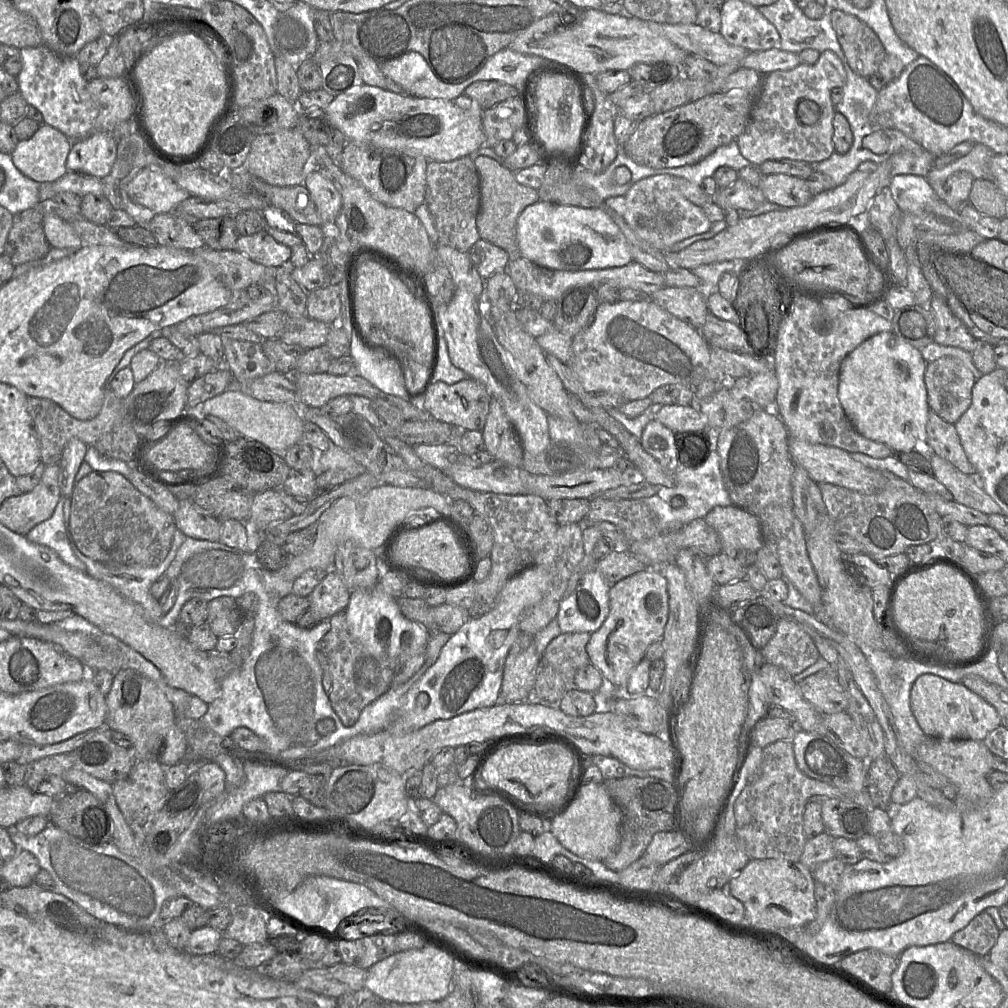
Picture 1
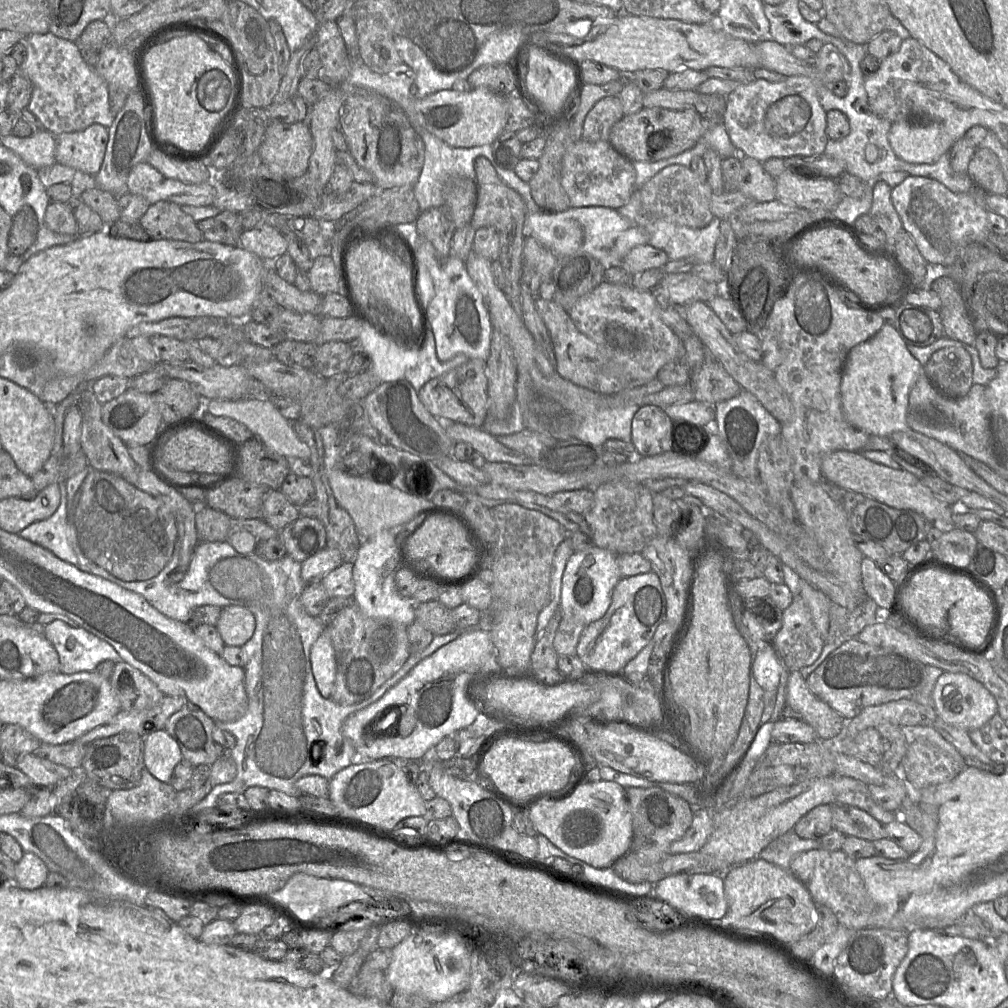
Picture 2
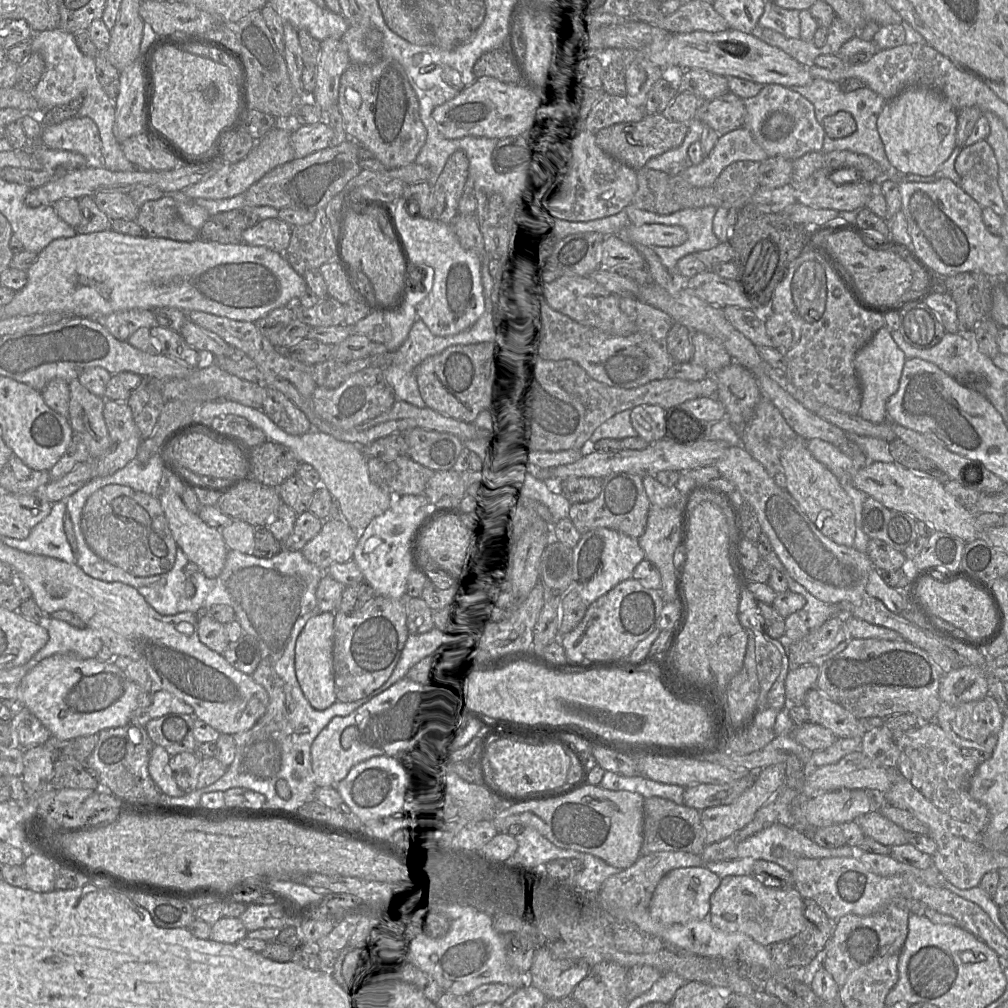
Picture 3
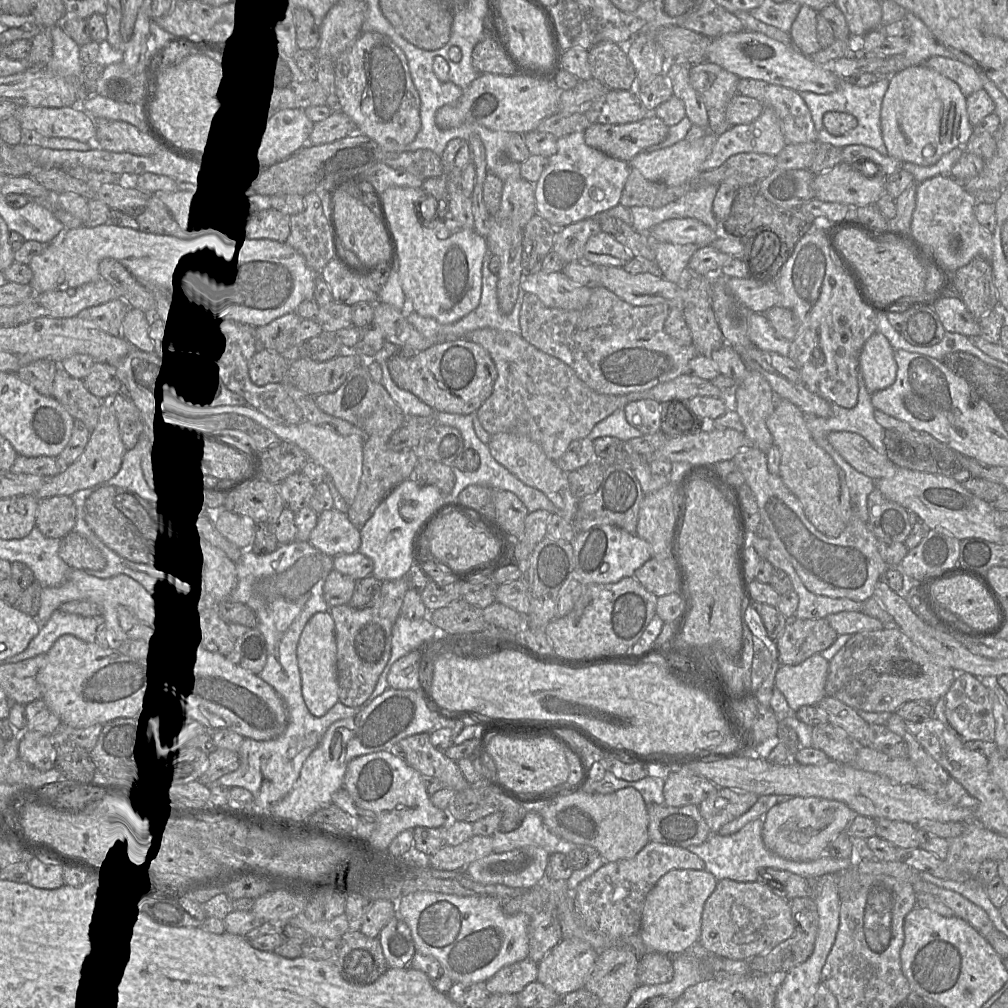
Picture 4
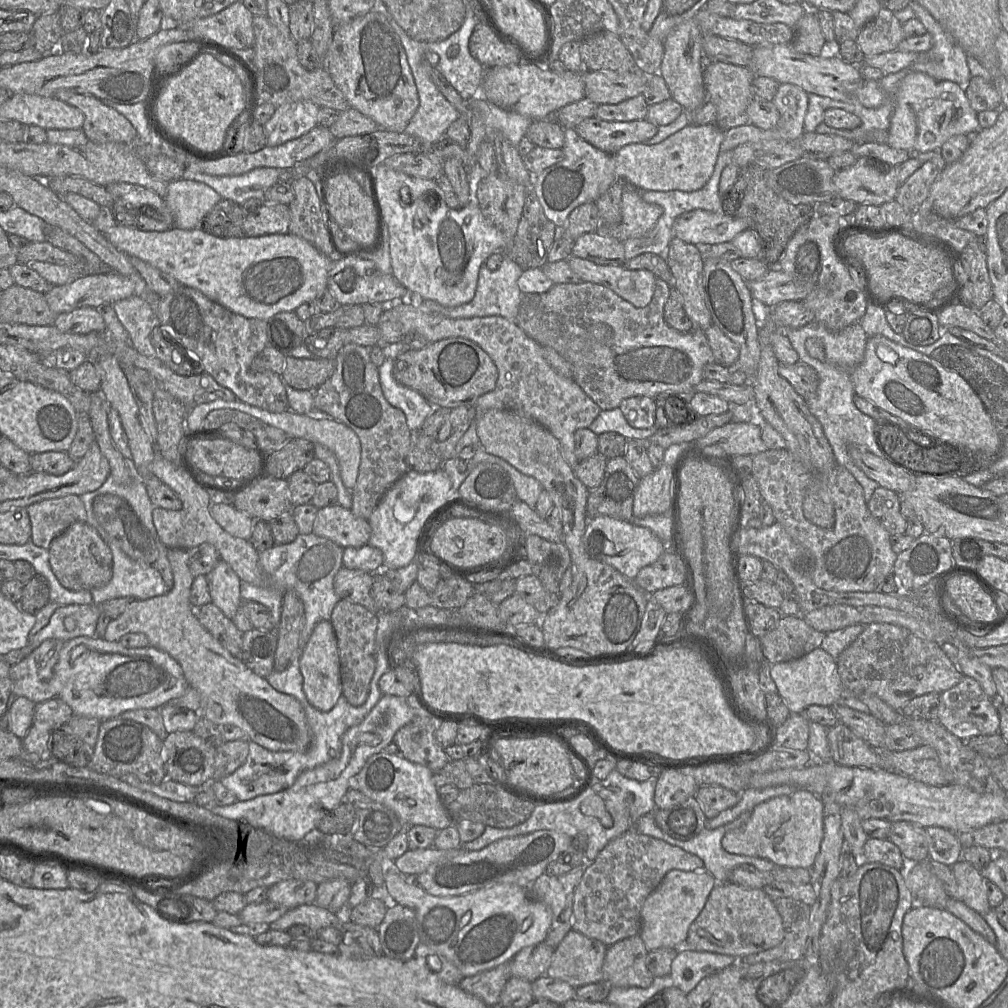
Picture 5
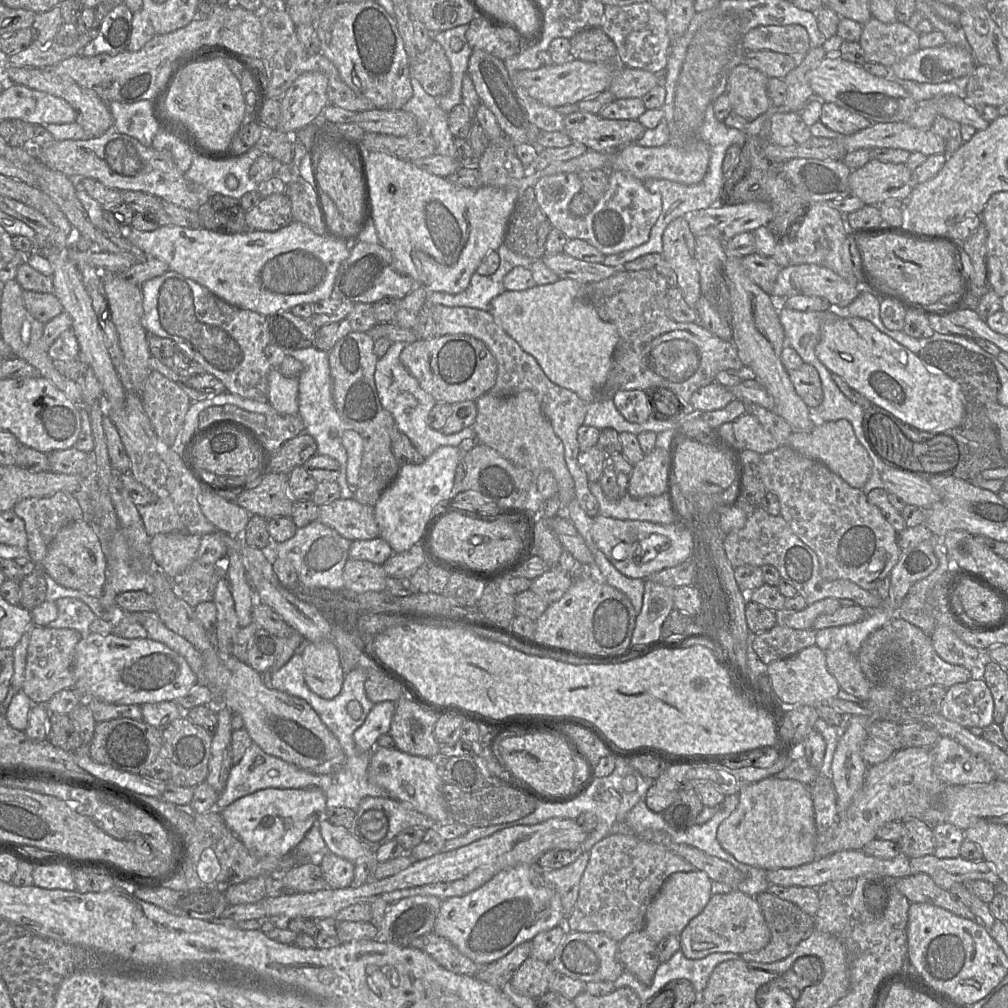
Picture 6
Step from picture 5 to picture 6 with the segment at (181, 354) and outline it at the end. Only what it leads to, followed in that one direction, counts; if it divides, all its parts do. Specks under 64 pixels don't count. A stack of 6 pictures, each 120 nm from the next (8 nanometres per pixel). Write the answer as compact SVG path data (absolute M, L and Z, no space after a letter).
M148 334L151 356L158 358L166 366L181 375L201 375L207 373L203 367L191 359L172 339Z

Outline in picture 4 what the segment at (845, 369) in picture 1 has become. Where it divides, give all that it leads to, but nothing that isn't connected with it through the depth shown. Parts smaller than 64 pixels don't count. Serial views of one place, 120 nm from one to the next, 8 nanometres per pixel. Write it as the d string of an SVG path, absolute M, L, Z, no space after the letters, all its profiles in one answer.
M878 331L865 342L859 355L859 367L870 395L895 382L897 364L894 351L888 339Z

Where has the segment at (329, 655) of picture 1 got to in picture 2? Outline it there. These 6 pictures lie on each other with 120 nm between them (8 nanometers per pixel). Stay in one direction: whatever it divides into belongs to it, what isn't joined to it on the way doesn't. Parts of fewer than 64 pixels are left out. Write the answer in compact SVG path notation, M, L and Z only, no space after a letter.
M355 605L345 607L327 627L336 658L332 699L341 705L359 703L390 679L410 655L407 626L387 619L370 618Z

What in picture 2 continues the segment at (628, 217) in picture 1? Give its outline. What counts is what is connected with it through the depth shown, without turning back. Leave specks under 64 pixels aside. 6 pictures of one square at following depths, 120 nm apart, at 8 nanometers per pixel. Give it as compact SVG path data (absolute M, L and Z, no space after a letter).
M672 165L664 168L637 189L641 197L641 214L650 221L664 221L690 228L703 228L714 218L710 211L713 191L689 167Z

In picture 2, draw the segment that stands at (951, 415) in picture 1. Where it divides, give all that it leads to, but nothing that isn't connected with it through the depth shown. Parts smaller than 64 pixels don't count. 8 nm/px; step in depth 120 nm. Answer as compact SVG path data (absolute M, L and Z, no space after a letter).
M963 348L936 351L923 367L923 373L935 389L949 399L965 397L974 385L971 358Z

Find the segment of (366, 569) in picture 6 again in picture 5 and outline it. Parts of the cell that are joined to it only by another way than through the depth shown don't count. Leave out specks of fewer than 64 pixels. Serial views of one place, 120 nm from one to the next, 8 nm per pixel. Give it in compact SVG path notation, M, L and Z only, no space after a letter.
M343 566L336 574L333 582L339 600L349 600L377 613L377 605L371 595L373 574Z

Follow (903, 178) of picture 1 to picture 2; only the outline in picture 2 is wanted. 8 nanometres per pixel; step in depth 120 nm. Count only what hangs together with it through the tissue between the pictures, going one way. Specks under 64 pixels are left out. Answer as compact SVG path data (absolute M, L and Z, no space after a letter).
M908 176L892 189L891 201L903 229L912 236L929 264L950 267L959 258L959 252L969 244L989 245L988 211L970 193L954 193L935 180Z

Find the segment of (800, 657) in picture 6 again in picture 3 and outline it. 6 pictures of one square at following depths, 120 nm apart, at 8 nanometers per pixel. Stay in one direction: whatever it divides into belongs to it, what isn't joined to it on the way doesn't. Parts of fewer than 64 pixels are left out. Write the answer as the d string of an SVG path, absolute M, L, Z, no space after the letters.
M807 664L789 670L785 680L785 696L788 705L803 705L806 693L816 687L819 668Z

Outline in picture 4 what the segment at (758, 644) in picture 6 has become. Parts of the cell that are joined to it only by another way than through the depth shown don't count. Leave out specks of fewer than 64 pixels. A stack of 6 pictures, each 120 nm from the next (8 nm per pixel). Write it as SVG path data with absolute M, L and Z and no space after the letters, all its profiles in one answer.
M825 618L788 620L784 631L776 640L780 665L799 664L826 650L837 639L837 632Z

